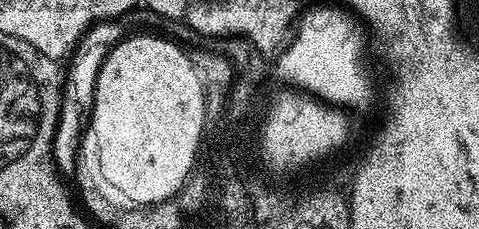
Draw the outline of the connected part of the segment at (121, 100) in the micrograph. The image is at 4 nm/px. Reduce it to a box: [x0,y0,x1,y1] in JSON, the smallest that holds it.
[90,34,200,208]

